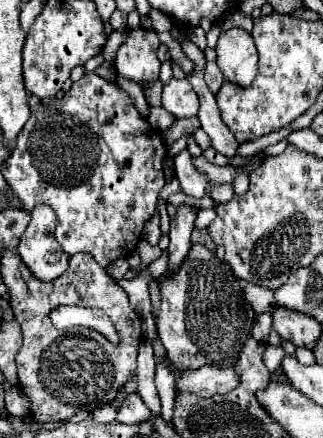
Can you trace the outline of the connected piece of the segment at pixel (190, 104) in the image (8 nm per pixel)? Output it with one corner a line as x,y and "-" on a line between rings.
172,78
164,86
164,108
174,114
176,118
192,118
200,110
198,94
192,90
188,80

